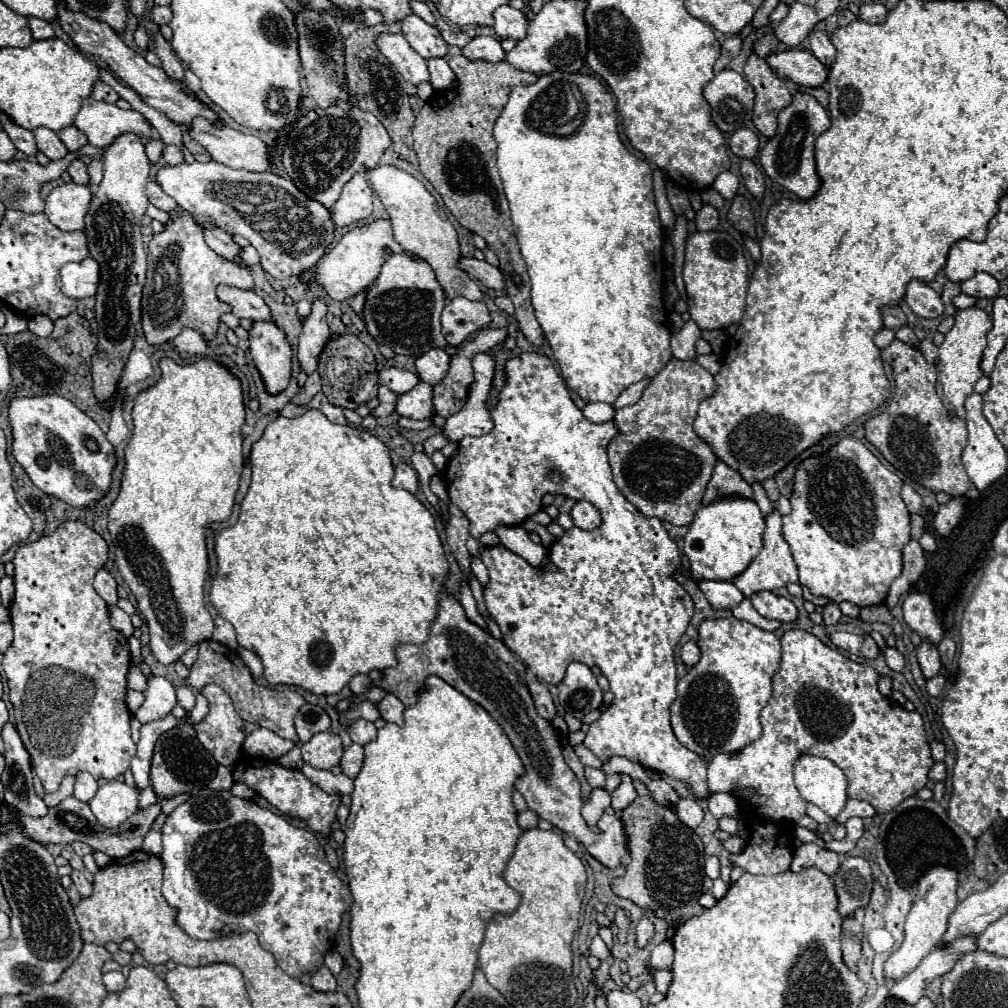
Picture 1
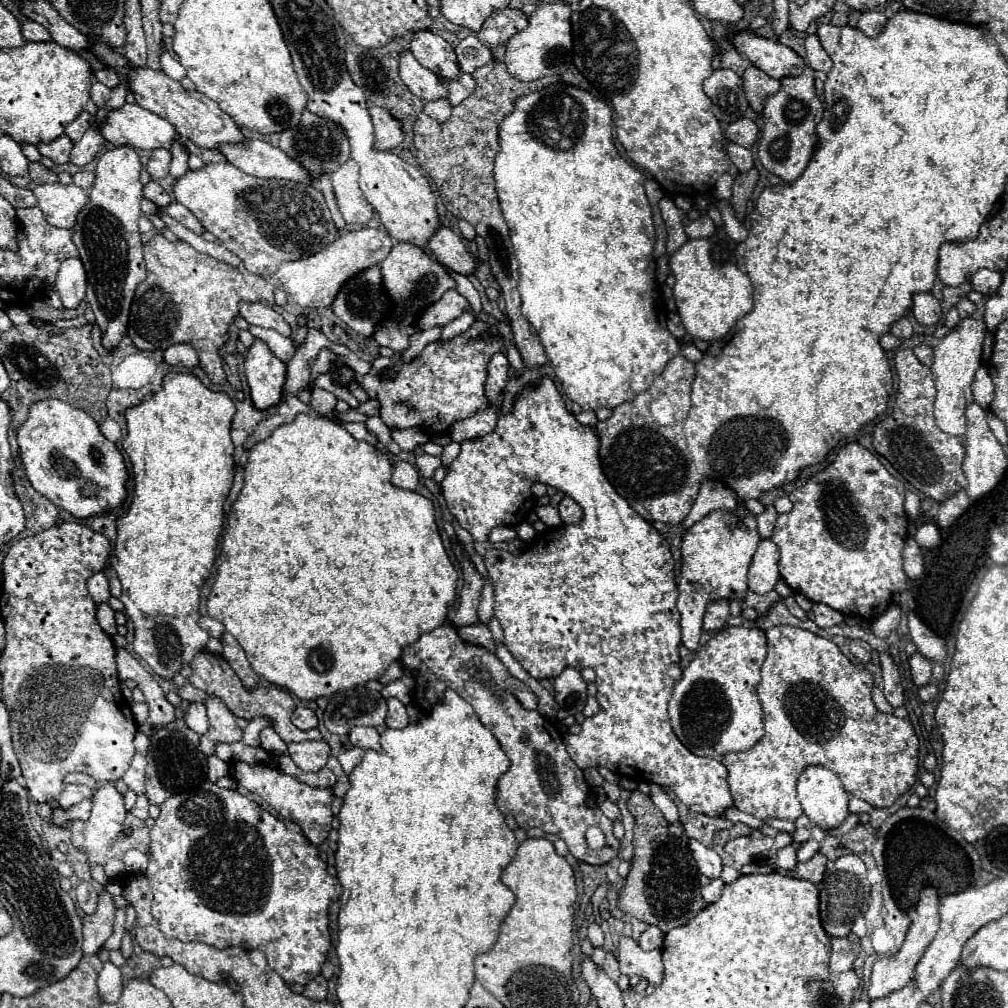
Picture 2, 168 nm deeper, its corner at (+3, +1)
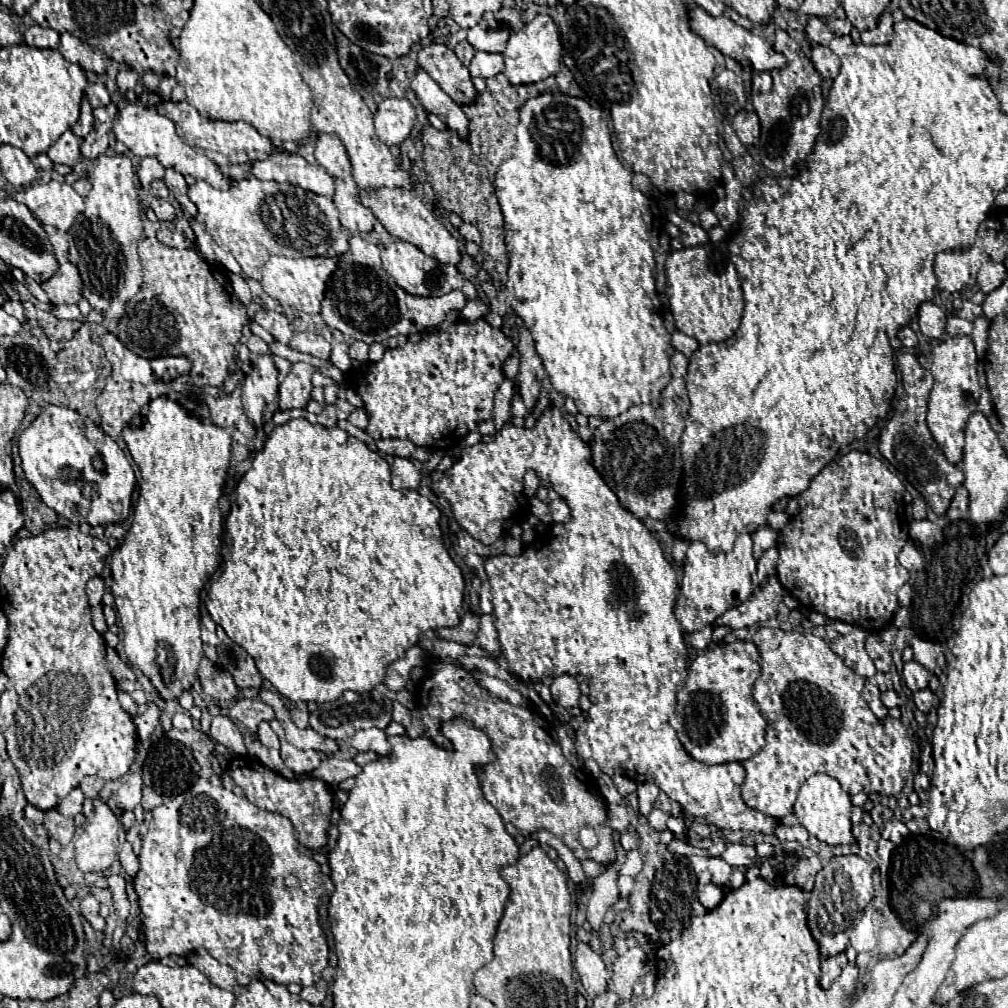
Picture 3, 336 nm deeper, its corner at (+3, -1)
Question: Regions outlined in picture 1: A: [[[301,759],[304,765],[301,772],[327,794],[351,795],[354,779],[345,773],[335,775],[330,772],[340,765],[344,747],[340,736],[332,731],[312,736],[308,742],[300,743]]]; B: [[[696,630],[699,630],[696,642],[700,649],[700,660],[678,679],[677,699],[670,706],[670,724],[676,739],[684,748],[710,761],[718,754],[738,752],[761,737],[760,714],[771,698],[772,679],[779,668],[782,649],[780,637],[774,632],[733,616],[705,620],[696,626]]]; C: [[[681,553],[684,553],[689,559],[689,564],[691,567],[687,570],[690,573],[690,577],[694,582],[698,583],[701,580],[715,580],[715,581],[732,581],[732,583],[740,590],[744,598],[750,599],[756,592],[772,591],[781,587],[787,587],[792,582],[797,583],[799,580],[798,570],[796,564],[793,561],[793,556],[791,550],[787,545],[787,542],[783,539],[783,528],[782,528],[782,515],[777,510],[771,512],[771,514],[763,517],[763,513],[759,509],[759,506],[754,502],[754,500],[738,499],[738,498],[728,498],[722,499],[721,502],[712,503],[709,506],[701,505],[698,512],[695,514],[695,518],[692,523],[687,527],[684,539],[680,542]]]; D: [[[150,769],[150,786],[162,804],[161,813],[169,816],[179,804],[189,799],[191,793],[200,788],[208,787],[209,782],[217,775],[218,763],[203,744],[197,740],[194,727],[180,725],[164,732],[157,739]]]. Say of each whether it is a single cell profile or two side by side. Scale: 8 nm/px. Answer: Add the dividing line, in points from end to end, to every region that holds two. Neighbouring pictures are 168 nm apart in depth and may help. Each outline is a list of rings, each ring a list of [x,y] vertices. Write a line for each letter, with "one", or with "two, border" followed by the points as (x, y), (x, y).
A: two, border (304, 764), (306, 763), (318, 769), (330, 770)
B: one
C: two, border (765, 517), (761, 549), (746, 568), (731, 580)
D: two, border (189, 794), (178, 793), (160, 801)

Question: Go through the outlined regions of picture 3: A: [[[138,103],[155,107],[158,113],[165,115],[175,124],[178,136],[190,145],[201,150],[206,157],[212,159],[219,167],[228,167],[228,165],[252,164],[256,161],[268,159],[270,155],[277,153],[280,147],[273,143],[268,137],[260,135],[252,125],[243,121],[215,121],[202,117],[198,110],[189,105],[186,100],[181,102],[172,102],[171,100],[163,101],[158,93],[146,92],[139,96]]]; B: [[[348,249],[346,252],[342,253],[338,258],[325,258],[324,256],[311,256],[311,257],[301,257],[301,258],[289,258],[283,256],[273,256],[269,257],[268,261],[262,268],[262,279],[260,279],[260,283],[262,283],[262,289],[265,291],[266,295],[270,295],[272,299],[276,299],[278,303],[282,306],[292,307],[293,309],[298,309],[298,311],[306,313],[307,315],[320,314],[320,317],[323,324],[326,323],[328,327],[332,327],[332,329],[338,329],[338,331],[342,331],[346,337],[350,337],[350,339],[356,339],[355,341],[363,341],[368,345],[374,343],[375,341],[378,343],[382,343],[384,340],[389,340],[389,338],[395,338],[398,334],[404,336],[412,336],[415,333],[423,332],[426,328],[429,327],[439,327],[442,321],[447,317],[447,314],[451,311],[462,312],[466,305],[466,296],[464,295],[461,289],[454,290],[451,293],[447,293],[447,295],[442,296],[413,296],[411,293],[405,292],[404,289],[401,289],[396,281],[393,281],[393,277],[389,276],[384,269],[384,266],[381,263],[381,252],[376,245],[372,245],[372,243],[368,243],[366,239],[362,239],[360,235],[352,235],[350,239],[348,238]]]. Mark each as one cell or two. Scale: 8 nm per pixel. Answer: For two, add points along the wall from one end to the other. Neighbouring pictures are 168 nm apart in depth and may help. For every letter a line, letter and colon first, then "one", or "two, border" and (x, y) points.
A: one
B: two, border (336, 258), (335, 269), (329, 276), (329, 281), (320, 301), (319, 313)

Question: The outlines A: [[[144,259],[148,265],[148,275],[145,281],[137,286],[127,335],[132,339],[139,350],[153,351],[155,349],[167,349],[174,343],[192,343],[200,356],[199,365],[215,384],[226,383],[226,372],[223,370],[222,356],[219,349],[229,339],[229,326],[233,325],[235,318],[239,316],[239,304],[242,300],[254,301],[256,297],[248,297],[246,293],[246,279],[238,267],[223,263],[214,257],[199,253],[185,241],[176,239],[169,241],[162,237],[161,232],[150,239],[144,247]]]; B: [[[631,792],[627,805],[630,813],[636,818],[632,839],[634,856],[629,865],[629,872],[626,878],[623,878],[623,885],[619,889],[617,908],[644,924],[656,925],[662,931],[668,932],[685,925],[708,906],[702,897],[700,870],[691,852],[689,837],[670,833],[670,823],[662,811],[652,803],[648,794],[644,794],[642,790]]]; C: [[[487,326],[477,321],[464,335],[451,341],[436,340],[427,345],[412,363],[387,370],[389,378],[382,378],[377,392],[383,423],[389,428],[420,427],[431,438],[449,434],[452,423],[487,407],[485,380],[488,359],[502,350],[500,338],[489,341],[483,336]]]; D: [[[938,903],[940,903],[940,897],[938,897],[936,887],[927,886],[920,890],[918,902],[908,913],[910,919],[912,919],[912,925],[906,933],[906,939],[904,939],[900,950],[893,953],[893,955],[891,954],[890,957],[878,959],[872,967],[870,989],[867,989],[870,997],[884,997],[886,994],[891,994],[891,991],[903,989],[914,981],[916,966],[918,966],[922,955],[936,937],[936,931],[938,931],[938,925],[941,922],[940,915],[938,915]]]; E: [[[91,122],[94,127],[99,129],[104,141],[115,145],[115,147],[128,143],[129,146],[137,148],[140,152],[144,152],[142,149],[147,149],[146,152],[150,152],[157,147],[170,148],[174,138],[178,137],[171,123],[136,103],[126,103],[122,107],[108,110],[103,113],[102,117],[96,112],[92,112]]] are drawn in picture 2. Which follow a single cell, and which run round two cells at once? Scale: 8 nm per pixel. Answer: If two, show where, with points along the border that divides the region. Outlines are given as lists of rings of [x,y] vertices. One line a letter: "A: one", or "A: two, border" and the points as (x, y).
A: one
B: one
C: one
D: one
E: one

